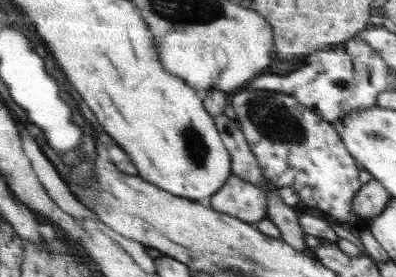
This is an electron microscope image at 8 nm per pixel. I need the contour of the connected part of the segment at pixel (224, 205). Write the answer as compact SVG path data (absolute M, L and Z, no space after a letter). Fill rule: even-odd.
M231 175L224 186L207 200L207 204L252 225L267 217L268 211L265 191L236 175Z

